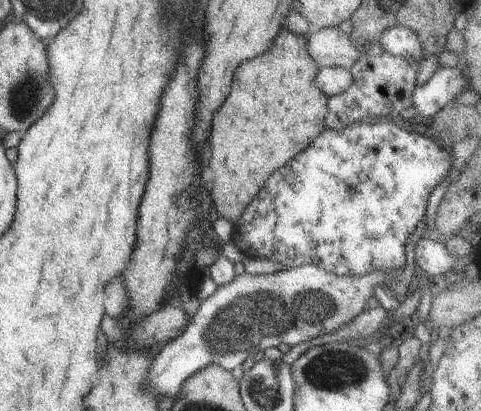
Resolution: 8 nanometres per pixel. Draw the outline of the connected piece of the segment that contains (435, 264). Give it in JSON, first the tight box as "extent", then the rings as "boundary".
{"extent":[414,237,456,275],"boundary":[[[420,237],[414,246],[415,262],[427,275],[444,275],[450,267],[456,264],[455,258],[442,246],[426,237]]]}

